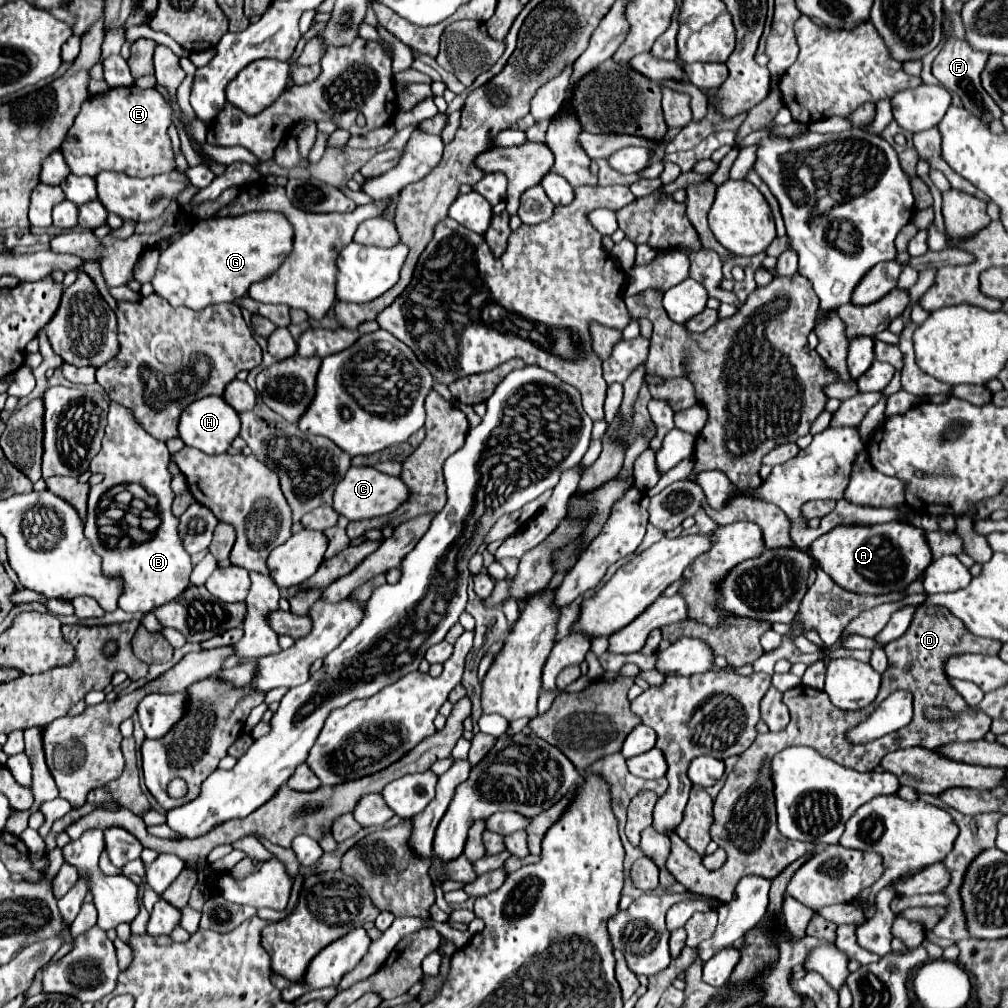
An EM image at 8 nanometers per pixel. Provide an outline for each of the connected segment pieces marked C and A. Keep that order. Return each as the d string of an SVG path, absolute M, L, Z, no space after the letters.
M351 466L345 478L337 484L333 496L333 508L349 520L365 520L375 516L387 516L395 512L409 498L409 488L397 476L383 474L375 468L355 468Z
M885 522L875 526L835 526L811 544L811 554L817 564L833 578L833 582L845 586L845 590L857 590L857 594L891 594L903 592L911 582L921 578L925 568L933 562L925 532L903 522Z

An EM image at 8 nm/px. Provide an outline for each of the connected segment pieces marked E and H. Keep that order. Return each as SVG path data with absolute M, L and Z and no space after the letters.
M137 86L129 88L113 88L103 96L91 96L83 102L79 116L75 118L67 138L61 146L61 154L75 176L97 176L99 172L113 170L123 172L135 178L147 178L163 172L171 172L175 168L173 150L167 136L167 128L171 124L171 106L163 98L159 90L141 90Z
M205 396L201 400L195 400L193 404L189 404L179 420L179 436L181 440L191 446L197 448L205 454L223 454L229 450L229 446L233 444L233 440L239 436L241 430L241 422L239 422L239 414L223 400L217 396Z

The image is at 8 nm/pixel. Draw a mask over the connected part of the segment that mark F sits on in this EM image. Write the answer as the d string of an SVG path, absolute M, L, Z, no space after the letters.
M949 40L933 62L933 76L941 82L941 86L945 86L947 90L955 92L961 98L965 110L973 112L973 116L981 118L981 122L985 122L989 126L993 120L1001 120L1003 112L999 110L999 106L993 102L993 98L981 86L979 76L981 76L985 64L987 64L985 52L977 52L977 50L969 48L965 40Z

